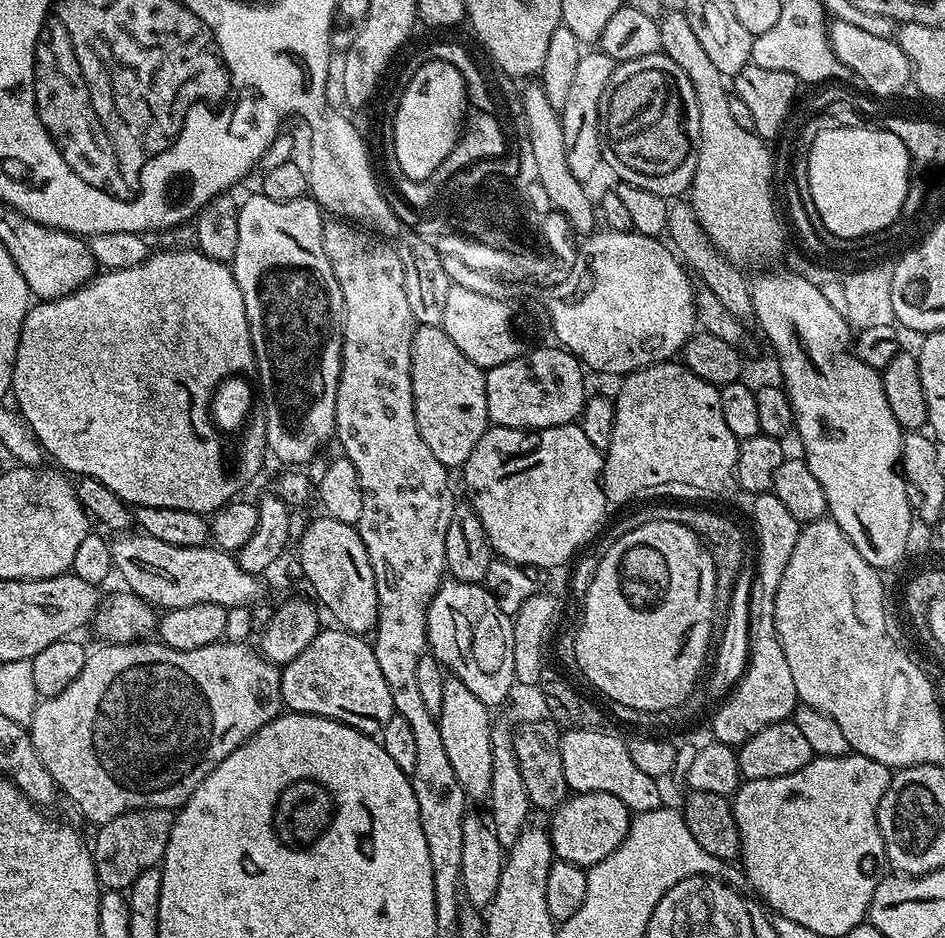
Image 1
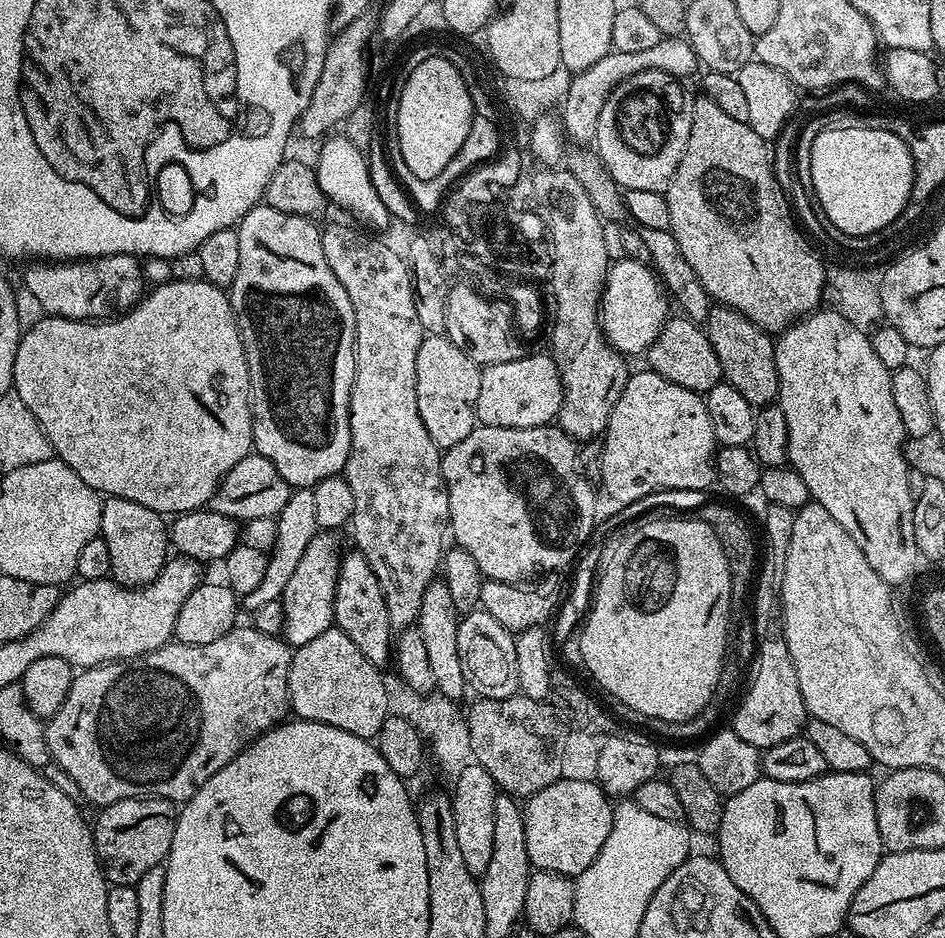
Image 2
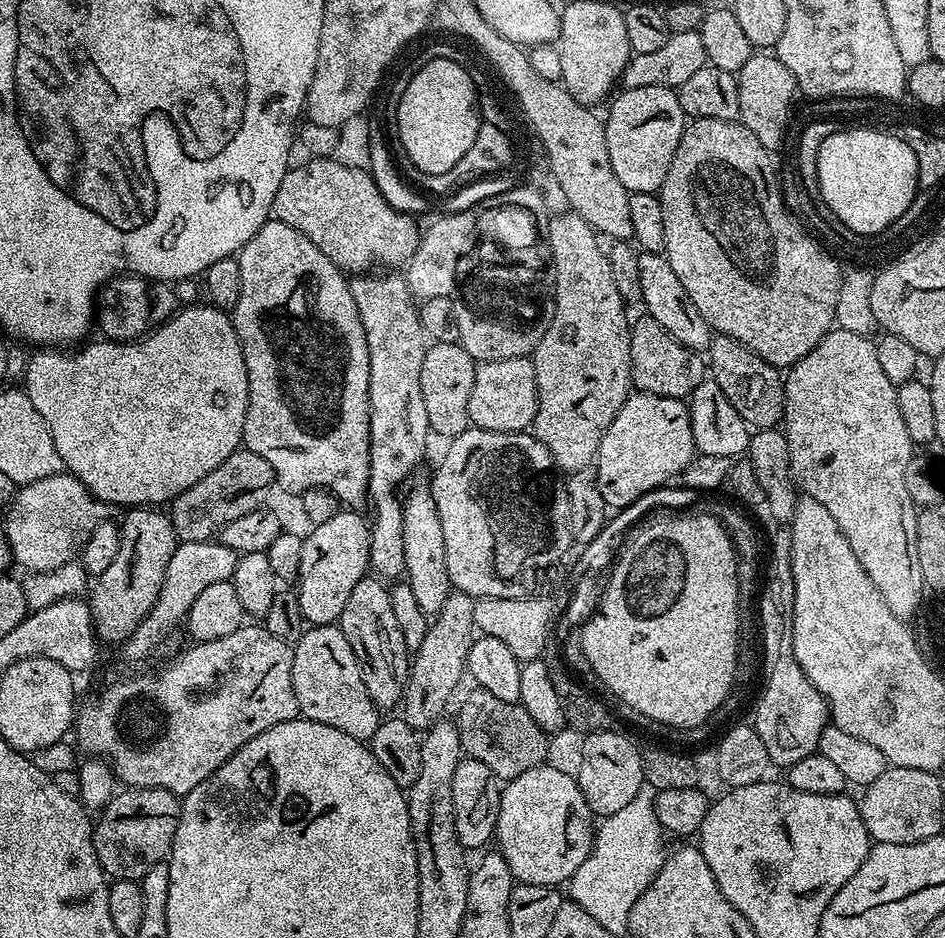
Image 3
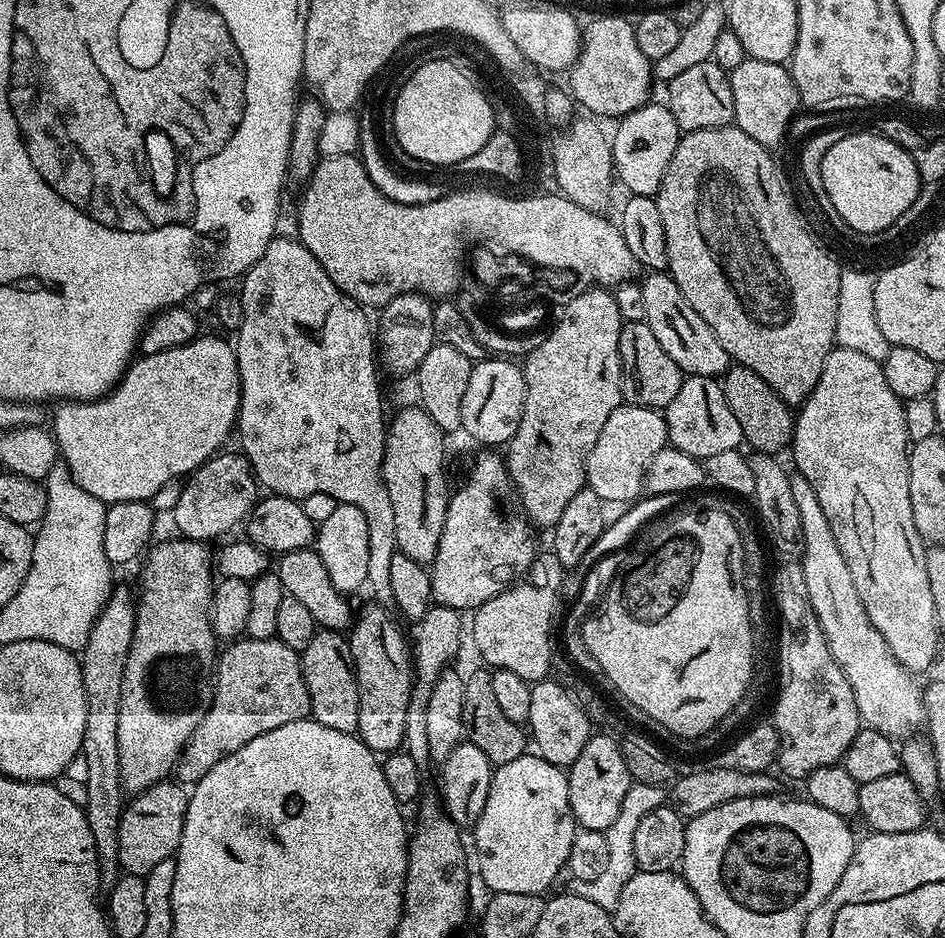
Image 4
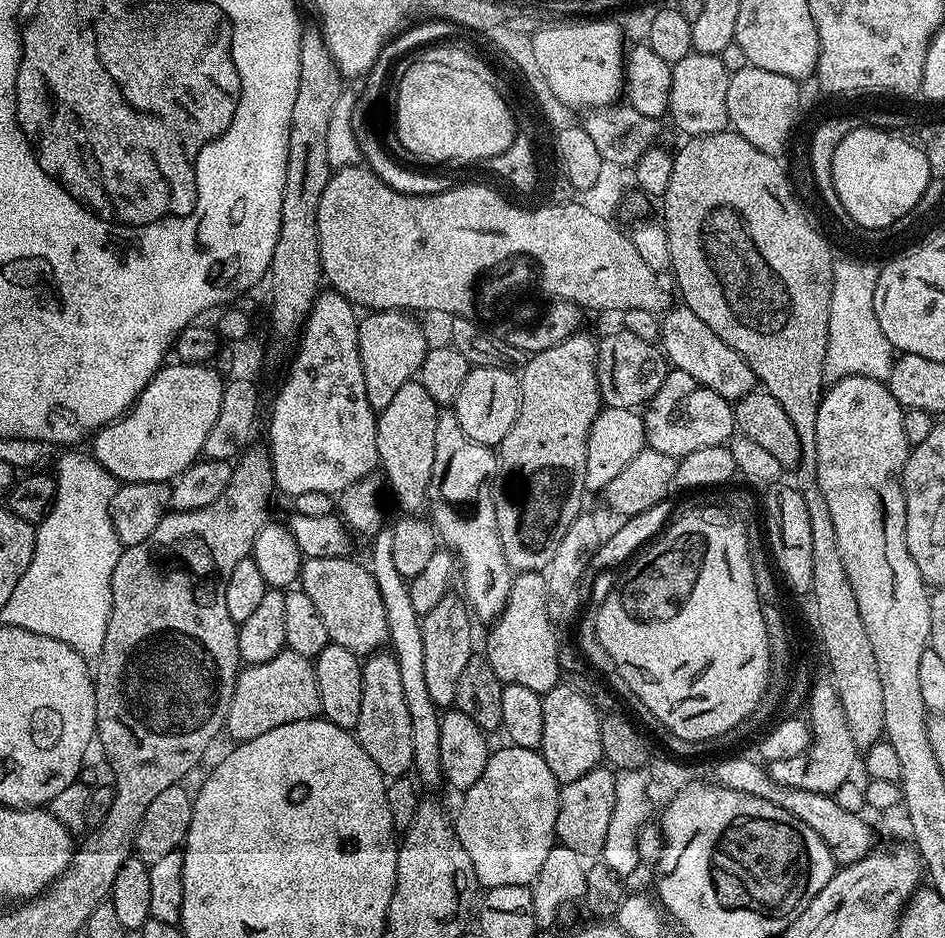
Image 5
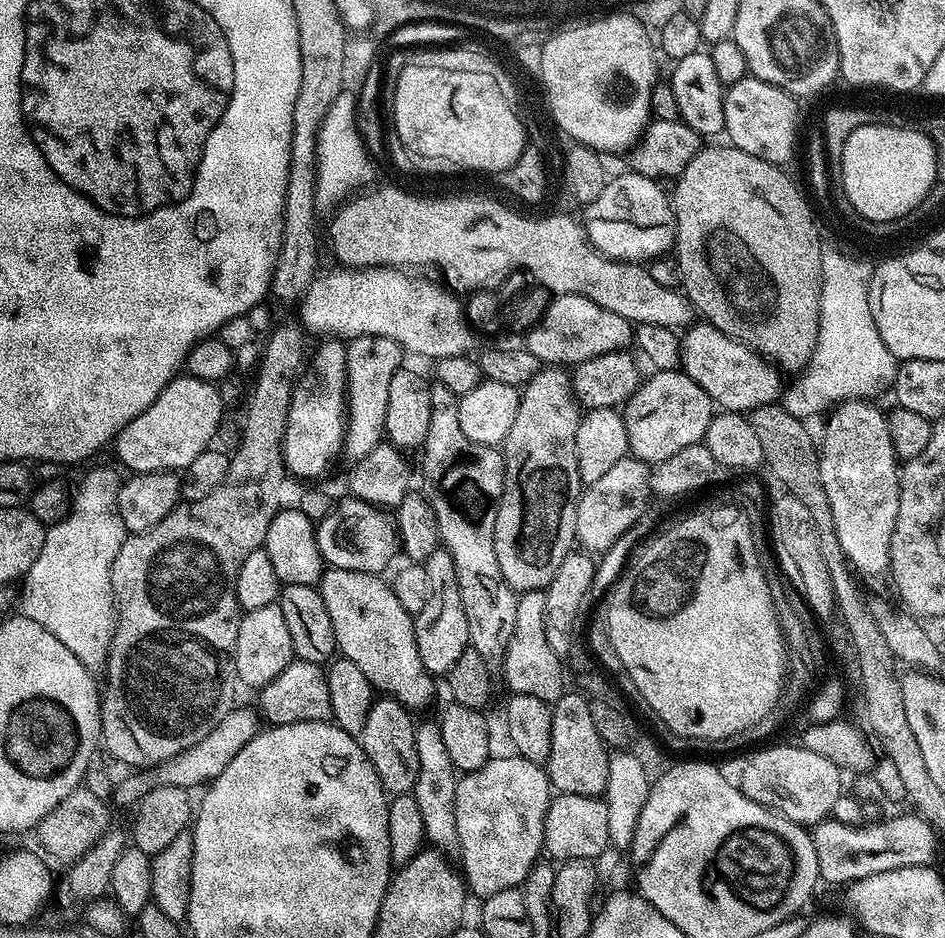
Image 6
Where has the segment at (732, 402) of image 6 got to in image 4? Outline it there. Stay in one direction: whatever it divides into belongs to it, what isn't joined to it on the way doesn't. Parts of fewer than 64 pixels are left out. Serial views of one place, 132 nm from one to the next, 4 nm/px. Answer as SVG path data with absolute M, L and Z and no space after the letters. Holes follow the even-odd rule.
M652 270L647 273L645 280L639 281L642 290L642 303L646 305L644 323L654 330L654 338L658 338L662 350L678 362L681 372L689 376L723 377L730 367L726 350L722 350L722 342L714 338L714 330L702 322L702 317L694 311L694 306L686 302L686 294L678 290L672 277L664 270Z

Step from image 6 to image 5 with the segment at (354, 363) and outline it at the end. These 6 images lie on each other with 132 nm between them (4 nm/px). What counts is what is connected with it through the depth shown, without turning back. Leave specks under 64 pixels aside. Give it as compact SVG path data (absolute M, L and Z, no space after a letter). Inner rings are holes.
M404 310L391 312L369 311L368 316L358 323L358 358L362 362L362 378L366 378L366 398L370 402L373 412L379 413L386 410L386 405L393 400L394 394L398 394L399 388L406 386L408 380L413 379L419 373L422 362L426 358L430 347L428 336L424 328L419 324L415 315Z

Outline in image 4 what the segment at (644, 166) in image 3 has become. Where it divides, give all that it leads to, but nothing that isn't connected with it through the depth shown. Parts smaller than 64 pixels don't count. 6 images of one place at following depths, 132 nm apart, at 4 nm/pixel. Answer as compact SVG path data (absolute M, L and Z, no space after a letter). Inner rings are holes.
M647 102L621 117L615 126L616 133L613 131L610 136L615 179L619 183L621 180L633 196L655 197L682 135L678 122L674 122L674 114L670 114L667 103Z

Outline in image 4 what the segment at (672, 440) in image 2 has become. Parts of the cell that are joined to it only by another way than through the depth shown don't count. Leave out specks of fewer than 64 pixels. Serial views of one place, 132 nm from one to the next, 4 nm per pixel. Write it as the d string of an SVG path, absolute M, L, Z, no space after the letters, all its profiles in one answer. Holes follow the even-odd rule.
M627 402L621 403L620 407L612 411L610 418L606 418L606 426L602 426L602 434L598 434L598 442L594 442L594 450L590 450L588 460L584 464L587 487L592 488L594 494L598 494L598 498L608 506L612 504L624 506L635 501L644 488L644 476L648 473L654 454L658 454L666 447L669 447L666 422L657 409L643 408Z

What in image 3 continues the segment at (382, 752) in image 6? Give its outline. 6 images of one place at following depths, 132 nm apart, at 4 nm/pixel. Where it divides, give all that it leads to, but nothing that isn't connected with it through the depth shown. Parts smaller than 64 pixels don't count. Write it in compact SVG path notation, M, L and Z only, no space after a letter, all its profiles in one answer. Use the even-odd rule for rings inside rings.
M372 574L363 576L350 593L346 610L342 610L338 621L342 634L346 634L346 642L350 642L350 650L354 650L354 658L358 658L366 694L370 694L381 710L395 704L397 707L403 701L410 667L410 649L402 642L402 630L398 630L398 621L394 619L388 590L389 585L383 579Z

